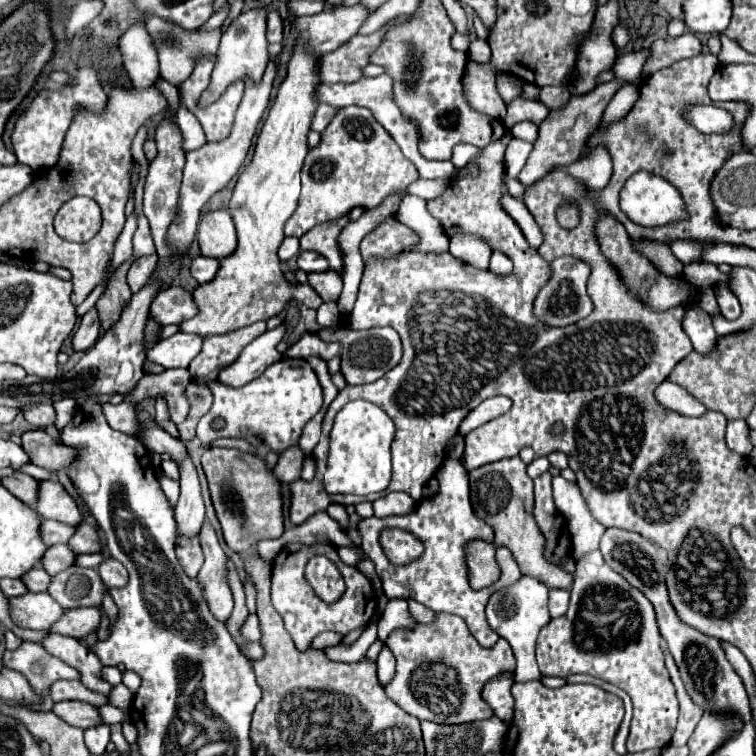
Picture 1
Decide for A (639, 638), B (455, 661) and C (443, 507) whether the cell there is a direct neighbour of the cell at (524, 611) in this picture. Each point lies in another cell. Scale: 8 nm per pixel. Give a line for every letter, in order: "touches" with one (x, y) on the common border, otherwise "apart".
A: touches (535, 650)
B: touches (511, 650)
C: touches (487, 603)

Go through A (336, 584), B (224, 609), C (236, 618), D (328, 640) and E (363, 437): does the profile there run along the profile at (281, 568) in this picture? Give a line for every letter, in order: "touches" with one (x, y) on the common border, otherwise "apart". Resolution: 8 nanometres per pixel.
A: touches (312, 588)
B: apart
C: apart
D: touches (327, 631)
E: apart

